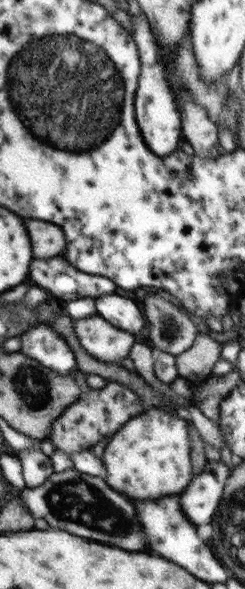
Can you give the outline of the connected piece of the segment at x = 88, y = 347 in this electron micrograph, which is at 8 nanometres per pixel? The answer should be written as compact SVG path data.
M99 315L76 319L74 331L80 345L97 360L121 364L136 343L130 332L119 330Z

